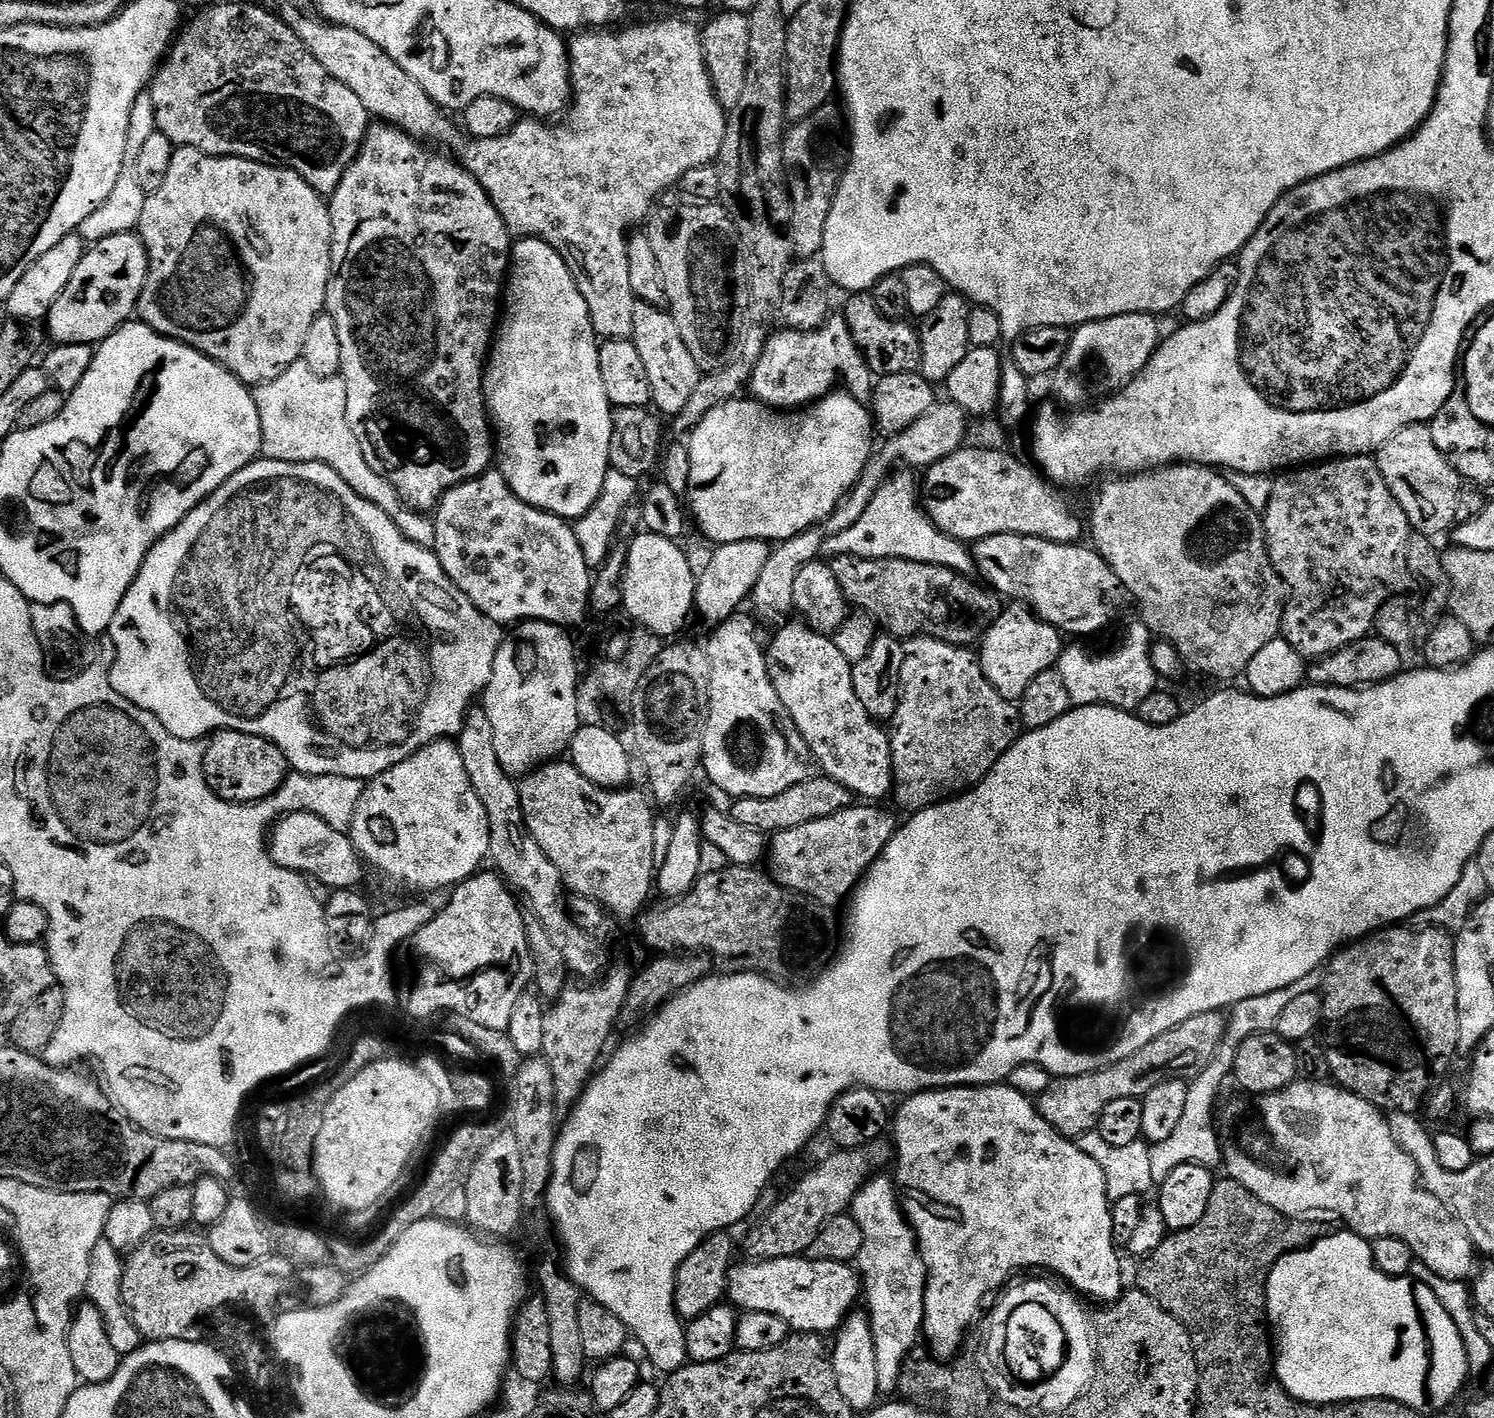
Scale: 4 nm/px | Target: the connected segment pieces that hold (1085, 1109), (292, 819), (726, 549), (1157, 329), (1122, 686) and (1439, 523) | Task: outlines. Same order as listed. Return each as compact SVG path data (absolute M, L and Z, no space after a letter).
M1223 1011L1194 1014L1194 1018L1186 1018L1174 1030L1166 1030L1166 1034L1158 1034L1154 1042L1142 1046L1138 1054L1115 1062L1094 1073L1077 1076L1061 1076L1051 1081L1052 1085L1038 1099L1040 1116L1058 1134L1069 1138L1079 1138L1082 1134L1093 1131L1099 1125L1102 1110L1110 1106L1118 1098L1142 1098L1158 1086L1158 1082L1167 1080L1188 1080L1196 1076L1214 1058L1218 1046L1222 1046L1222 1038L1226 1034L1228 1017Z
M290 812L281 817L271 829L269 852L272 860L278 862L283 868L294 870L300 875L310 877L313 881L318 880L328 887L328 890L355 889L359 885L356 883L363 878L364 872L366 873L363 861L357 855L351 837L345 832L334 830L326 820L318 818L312 812Z
M743 540L721 544L715 549L716 553L708 560L704 573L699 573L696 581L695 611L700 612L704 620L709 620L709 625L715 626L724 620L730 619L741 611L740 603L747 601L752 595L754 586L758 582L758 574L766 566L772 548L766 540Z
M1122 314L1098 322L1081 324L1072 332L1072 341L1062 362L1056 368L1050 383L1052 388L1069 404L1069 409L1084 410L1095 406L1110 396L1121 392L1138 373L1148 365L1150 358L1162 343L1162 324L1155 316L1146 314Z
M1134 620L1126 634L1126 640L1114 651L1096 656L1074 642L1065 645L1057 664L1059 673L1065 679L1066 690L1075 707L1106 705L1109 708L1135 712L1143 699L1157 691L1160 679L1153 668L1151 647L1154 637L1141 620Z
M1427 423L1411 424L1398 430L1398 434L1394 434L1394 438L1387 440L1380 447L1379 452L1375 453L1374 459L1382 470L1382 478L1386 478L1386 486L1390 486L1390 494L1398 498L1398 506L1406 510L1406 518L1417 533L1436 538L1439 537L1439 532L1447 533L1456 524L1458 494L1462 487L1462 477L1444 457L1442 450L1434 446L1434 434Z

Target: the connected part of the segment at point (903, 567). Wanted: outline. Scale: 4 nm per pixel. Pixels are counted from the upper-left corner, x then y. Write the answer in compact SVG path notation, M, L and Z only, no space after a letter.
M837 556L831 565L849 605L869 612L887 635L899 636L903 641L913 636L929 636L947 644L972 646L1002 611L1002 600L997 593L975 579L968 580L972 578L965 573L942 566L898 558L867 560L857 556Z

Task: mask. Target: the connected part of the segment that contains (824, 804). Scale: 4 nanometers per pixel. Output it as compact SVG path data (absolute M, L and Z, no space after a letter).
M813 774L798 782L798 786L782 790L782 794L774 794L770 798L741 796L733 804L736 805L730 808L730 814L742 826L754 826L754 830L759 832L775 834L782 830L794 830L794 826L806 826L806 822L818 822L818 818L830 818L853 807L854 797L846 786L842 786L842 782L834 782L834 778L823 774Z

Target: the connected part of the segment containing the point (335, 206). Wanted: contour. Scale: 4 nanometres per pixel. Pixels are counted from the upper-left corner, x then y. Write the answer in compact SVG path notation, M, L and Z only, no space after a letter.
M369 123L360 155L348 167L338 190L334 190L327 201L332 219L332 280L328 283L326 312L334 318L334 326L338 326L338 342L342 342L340 375L344 377L346 386L346 418L362 446L362 454L366 454L366 462L370 462L372 469L398 490L406 506L425 514L431 513L451 488L489 471L491 464L488 463L494 460L494 436L484 402L484 374L498 328L498 313L502 308L502 293L514 243L502 214L498 214L484 187L451 155L443 154L448 155L435 147L425 146L392 124Z

